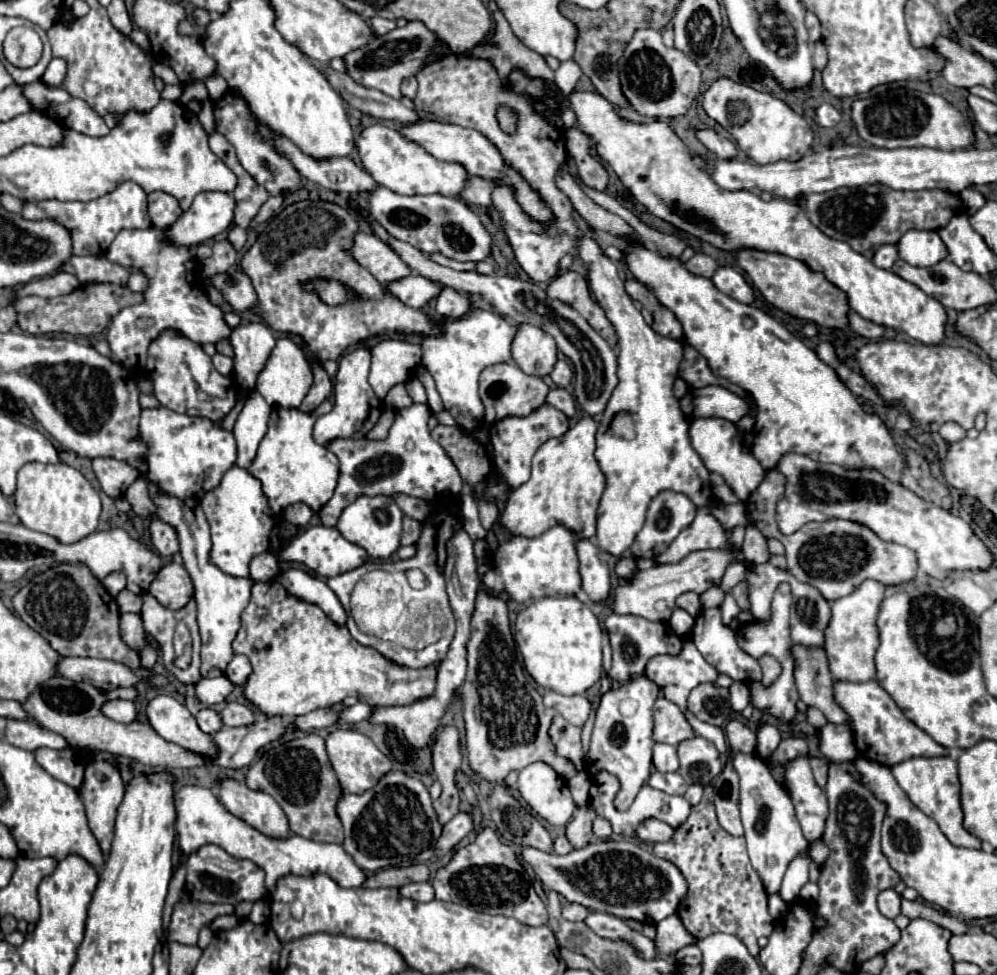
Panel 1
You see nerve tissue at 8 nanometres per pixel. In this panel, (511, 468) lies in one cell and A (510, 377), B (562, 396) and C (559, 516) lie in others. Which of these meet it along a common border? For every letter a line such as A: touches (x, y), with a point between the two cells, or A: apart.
A: touches (517, 415)
B: touches (560, 410)
C: touches (536, 451)

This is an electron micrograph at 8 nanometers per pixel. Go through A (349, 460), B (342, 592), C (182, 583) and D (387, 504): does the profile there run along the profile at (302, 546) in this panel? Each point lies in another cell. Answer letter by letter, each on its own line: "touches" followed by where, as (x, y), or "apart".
A: touches (325, 524)
B: touches (347, 571)
C: apart
D: touches (353, 543)

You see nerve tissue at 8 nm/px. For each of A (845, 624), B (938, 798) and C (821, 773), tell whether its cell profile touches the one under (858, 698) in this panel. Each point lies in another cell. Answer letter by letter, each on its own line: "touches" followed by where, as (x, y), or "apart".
A: touches (855, 681)
B: touches (921, 757)
C: apart

